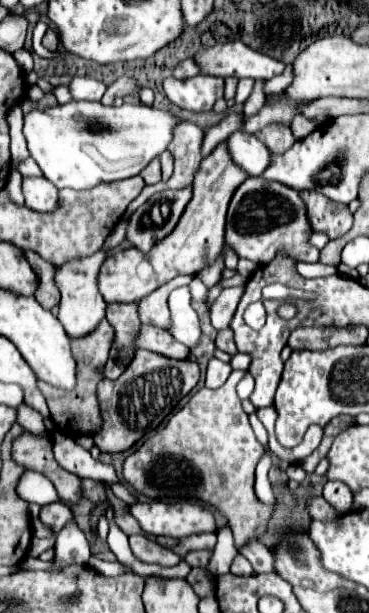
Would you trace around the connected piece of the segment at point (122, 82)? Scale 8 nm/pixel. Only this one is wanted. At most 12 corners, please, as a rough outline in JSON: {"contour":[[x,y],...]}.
{"contour":[[119,78],[107,88],[101,104],[110,106],[115,98],[123,98],[139,90],[135,80]]}

